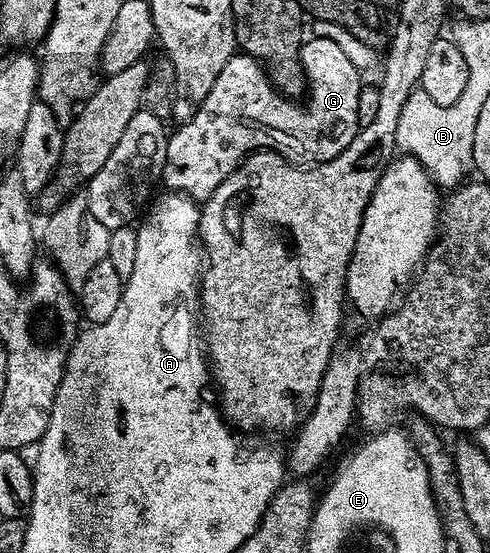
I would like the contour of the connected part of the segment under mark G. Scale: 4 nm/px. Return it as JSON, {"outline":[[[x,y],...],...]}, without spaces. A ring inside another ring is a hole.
{"outline":[[[310,35],[308,39],[301,45],[301,70],[305,73],[307,81],[307,99],[304,101],[305,108],[296,99],[281,95],[273,86],[270,73],[263,67],[261,61],[253,59],[251,56],[244,54],[234,54],[227,62],[227,66],[223,66],[223,70],[219,70],[219,78],[215,78],[215,86],[211,86],[211,94],[207,94],[207,98],[203,98],[203,102],[195,110],[195,114],[190,120],[178,123],[177,129],[172,129],[169,132],[169,153],[163,162],[163,170],[161,171],[160,183],[166,184],[168,191],[173,194],[180,194],[188,196],[194,202],[203,202],[207,198],[211,198],[211,194],[215,190],[215,186],[219,186],[219,182],[223,182],[223,178],[227,178],[227,174],[232,172],[240,166],[242,160],[249,155],[250,152],[258,150],[268,150],[270,152],[280,152],[284,160],[298,166],[308,166],[310,164],[322,164],[331,158],[335,158],[338,152],[347,150],[349,143],[354,140],[359,131],[359,94],[363,87],[362,69],[355,66],[355,62],[351,62],[351,58],[347,58],[347,54],[343,54],[343,50],[335,42],[331,42],[331,38],[319,38],[318,36]],[[189,160],[193,164],[197,164],[201,160],[201,172],[197,168],[189,168]]]}

